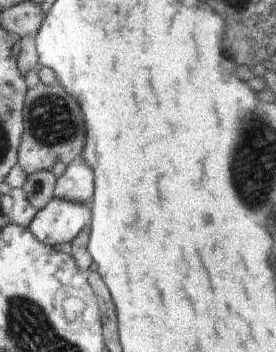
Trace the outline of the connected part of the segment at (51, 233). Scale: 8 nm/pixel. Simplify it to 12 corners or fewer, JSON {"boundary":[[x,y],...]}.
{"boundary":[[53,196],[28,228],[53,247],[71,243],[91,206]]}

